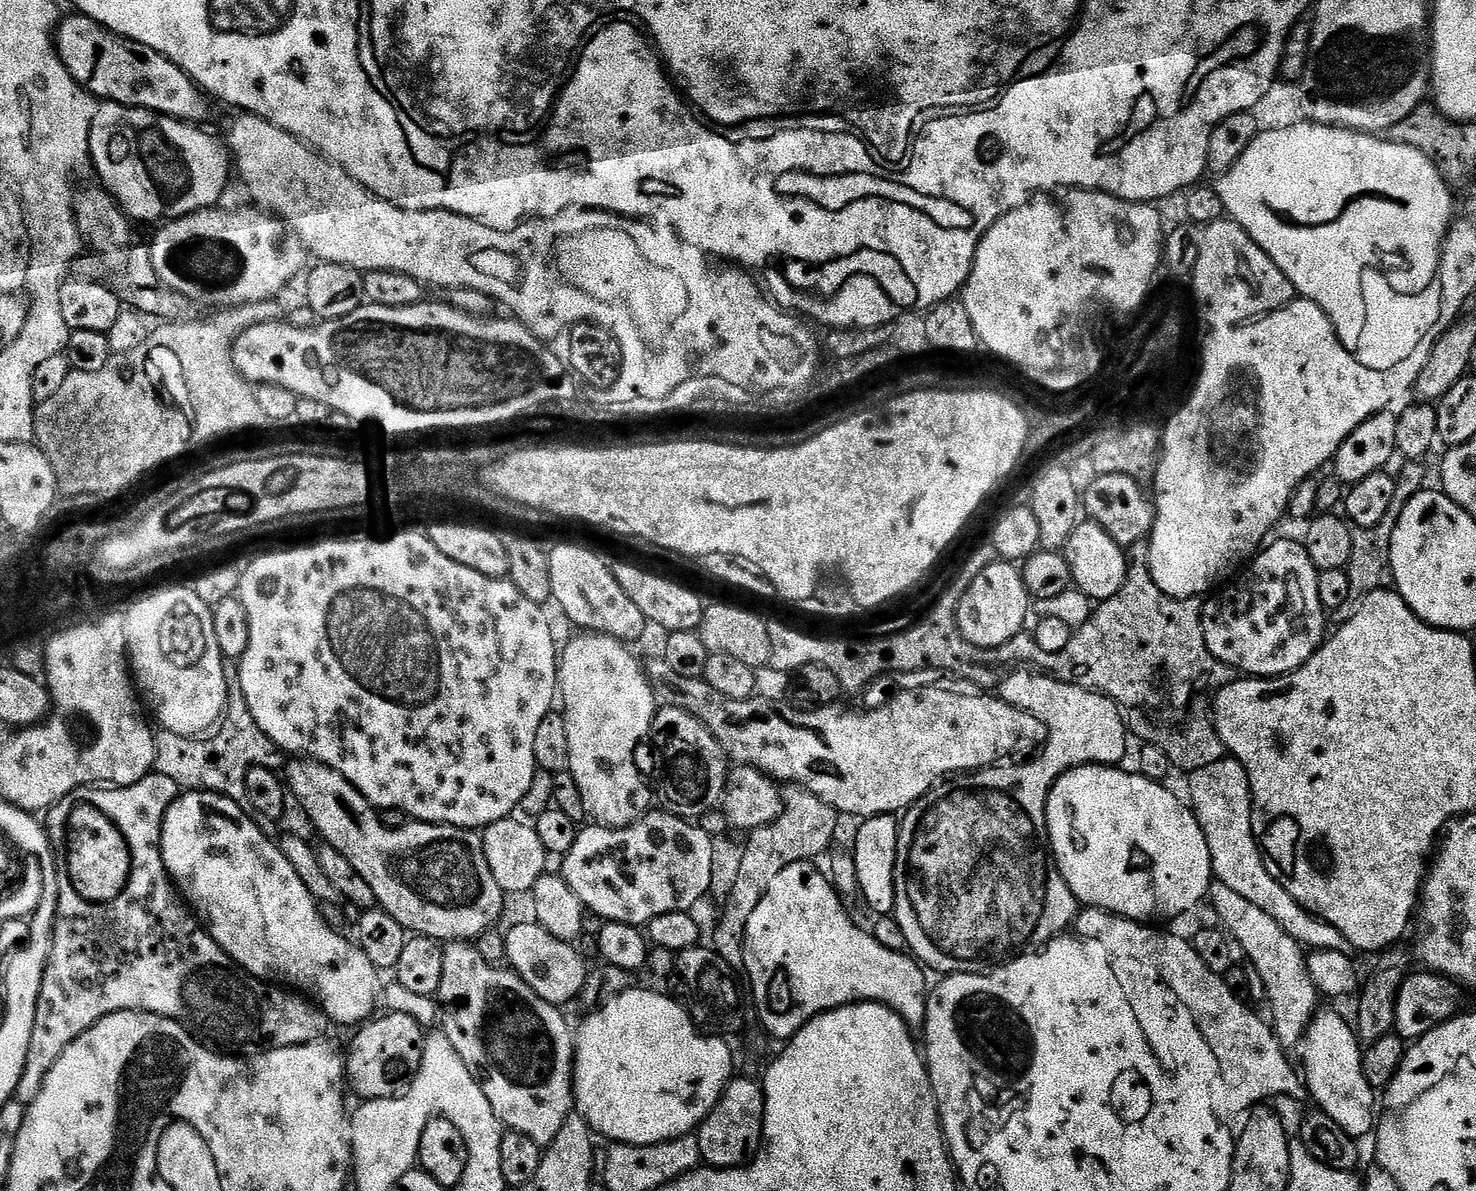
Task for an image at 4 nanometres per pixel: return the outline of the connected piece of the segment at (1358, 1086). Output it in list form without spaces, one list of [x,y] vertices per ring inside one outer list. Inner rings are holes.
[[[1321,1007],[1309,1023],[1302,1043],[1303,1050],[1302,1080],[1307,1095],[1312,1095],[1316,1103],[1313,1105],[1319,1111],[1330,1114],[1330,1118],[1349,1133],[1360,1134],[1363,1128],[1371,1129],[1378,1112],[1378,1096],[1363,1073],[1362,1041],[1353,1021],[1348,1021],[1336,1008]]]

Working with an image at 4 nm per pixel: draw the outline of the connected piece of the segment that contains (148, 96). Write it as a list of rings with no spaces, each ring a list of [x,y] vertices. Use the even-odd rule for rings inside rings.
[[[73,15],[65,24],[63,21],[59,25],[54,36],[54,47],[69,74],[88,92],[101,101],[113,100],[119,104],[130,104],[144,108],[147,112],[174,116],[185,122],[209,119],[209,97],[174,62],[148,46],[104,28],[88,16]]]

